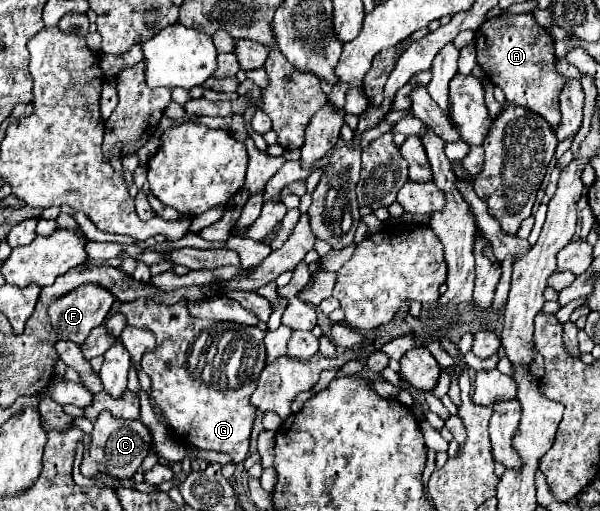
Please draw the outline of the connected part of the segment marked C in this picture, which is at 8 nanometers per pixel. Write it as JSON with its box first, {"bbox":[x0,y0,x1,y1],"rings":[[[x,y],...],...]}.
{"bbox":[81,411,151,479],"rings":[[[101,411],[99,419],[95,421],[95,429],[93,429],[91,437],[93,437],[91,447],[81,463],[81,473],[85,477],[91,477],[99,471],[107,471],[119,479],[133,477],[137,473],[137,469],[141,467],[143,459],[151,451],[151,433],[139,419],[113,417],[109,411]]]}

